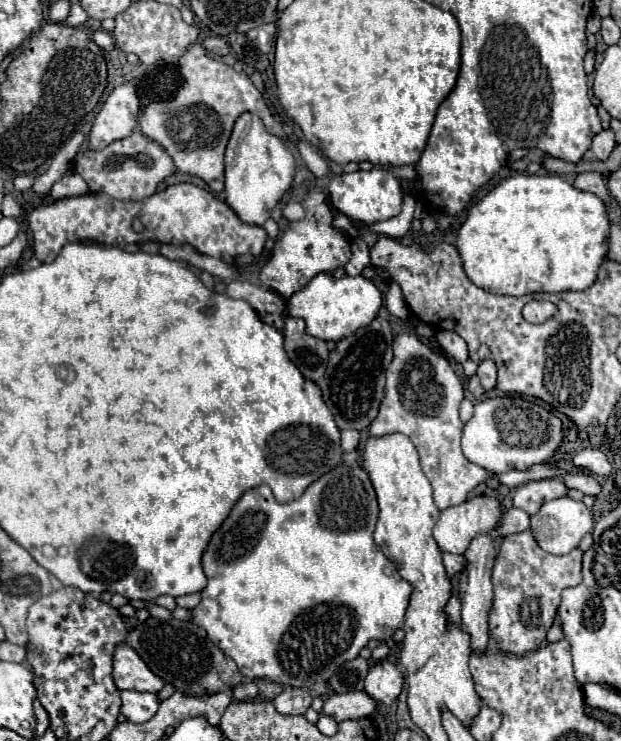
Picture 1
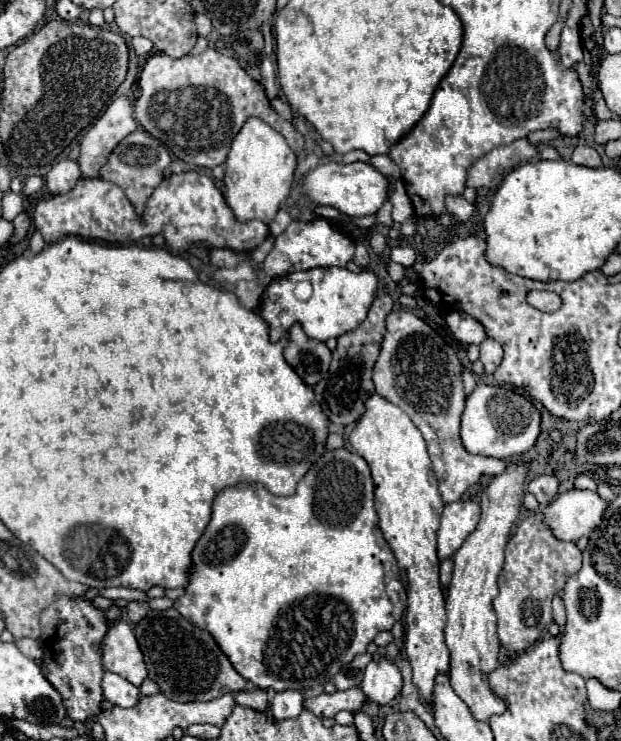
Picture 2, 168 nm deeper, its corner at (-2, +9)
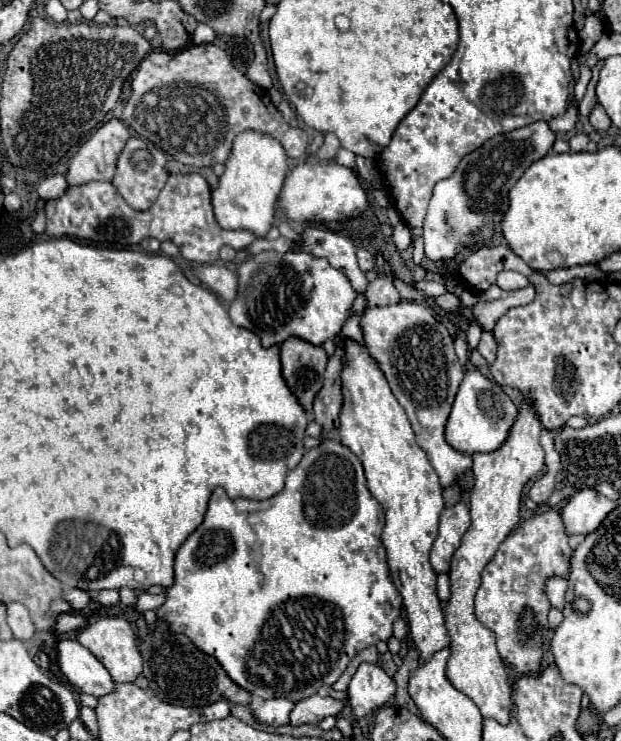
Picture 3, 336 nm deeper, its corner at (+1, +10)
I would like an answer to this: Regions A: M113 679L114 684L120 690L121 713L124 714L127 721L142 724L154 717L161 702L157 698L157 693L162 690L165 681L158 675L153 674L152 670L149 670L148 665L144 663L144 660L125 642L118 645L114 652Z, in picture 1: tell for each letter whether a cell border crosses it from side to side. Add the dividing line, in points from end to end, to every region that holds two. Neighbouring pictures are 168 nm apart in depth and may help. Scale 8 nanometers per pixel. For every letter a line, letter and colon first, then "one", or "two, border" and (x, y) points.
A: two, border (120, 690), (149, 691), (156, 694)

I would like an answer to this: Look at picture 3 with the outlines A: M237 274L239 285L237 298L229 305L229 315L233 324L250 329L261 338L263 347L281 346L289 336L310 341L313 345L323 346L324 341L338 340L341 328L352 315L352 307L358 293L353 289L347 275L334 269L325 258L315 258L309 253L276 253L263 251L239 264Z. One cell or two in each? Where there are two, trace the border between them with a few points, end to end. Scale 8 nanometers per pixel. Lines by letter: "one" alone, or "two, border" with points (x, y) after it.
A: one

